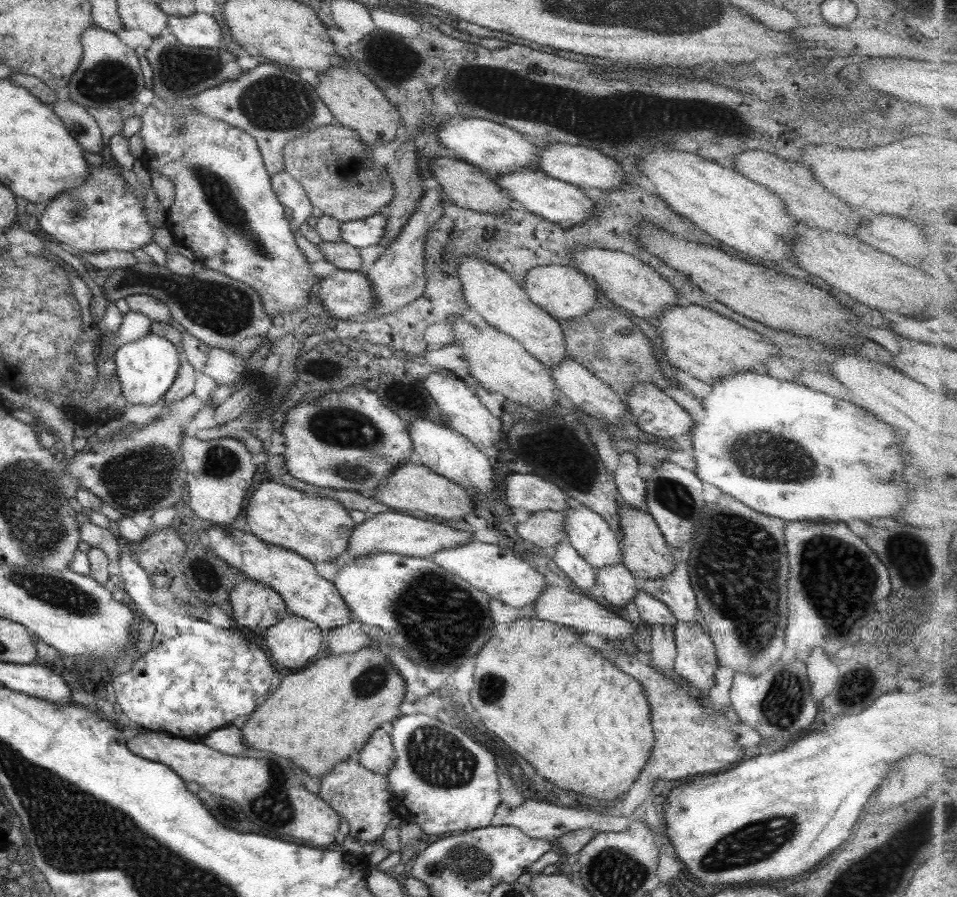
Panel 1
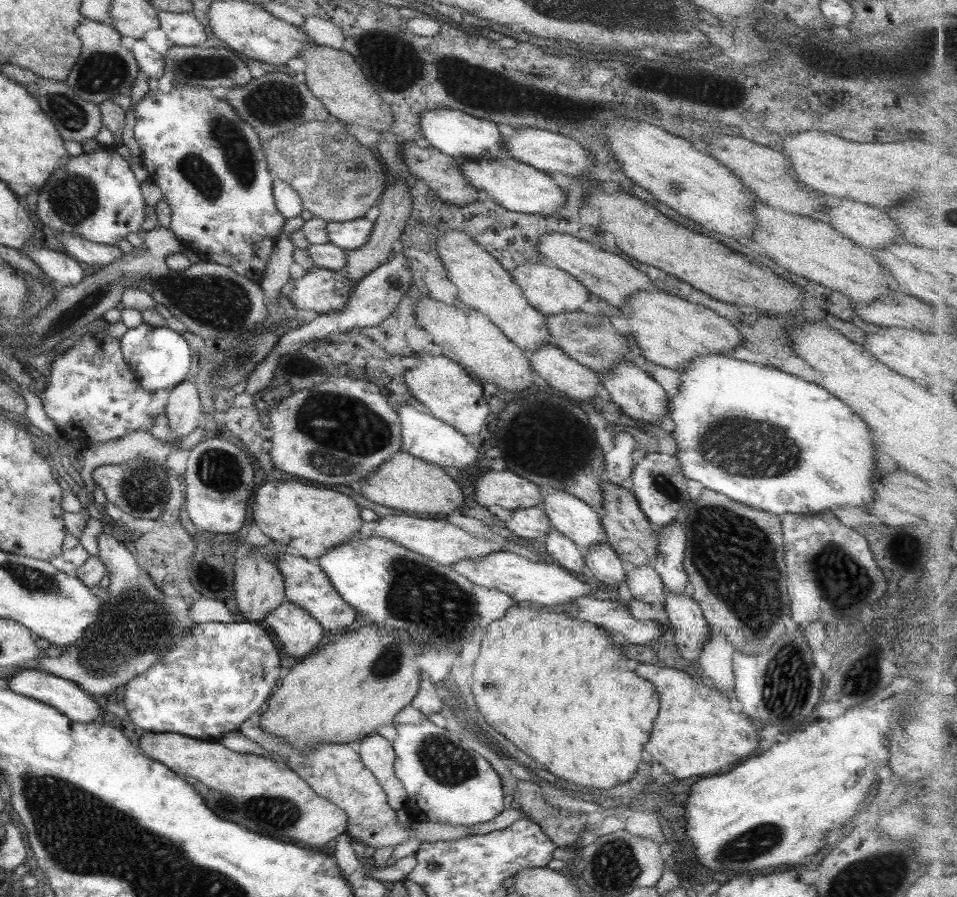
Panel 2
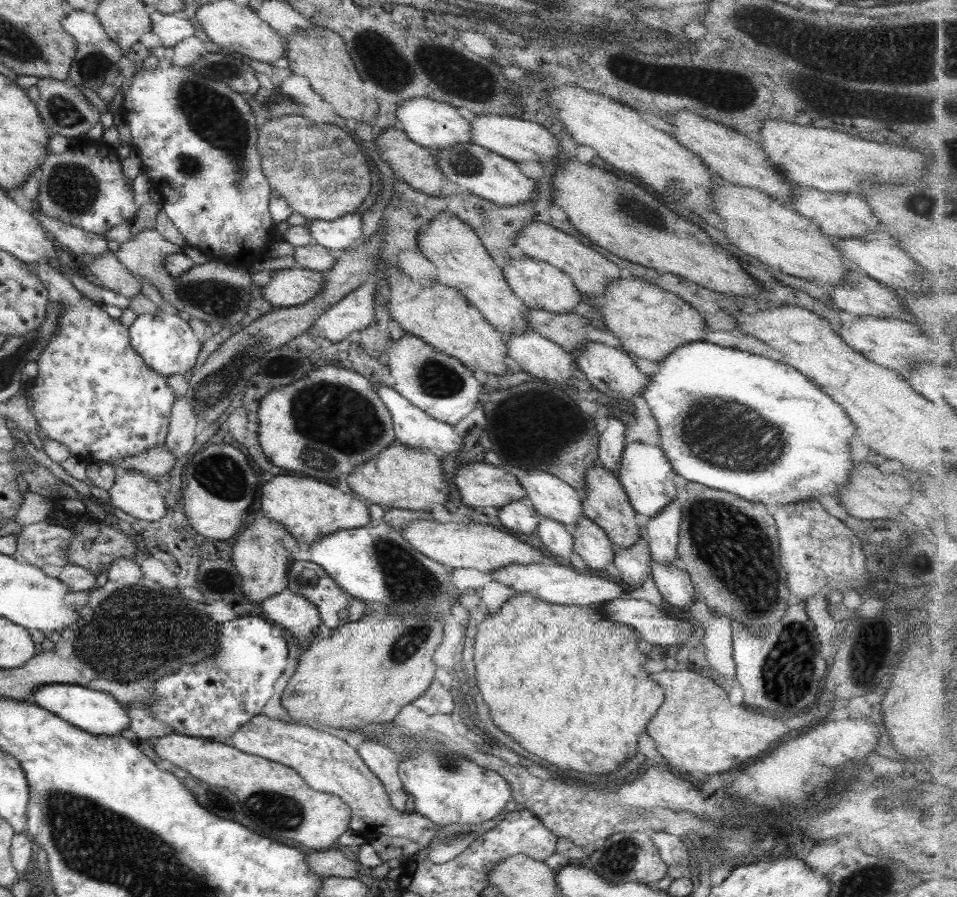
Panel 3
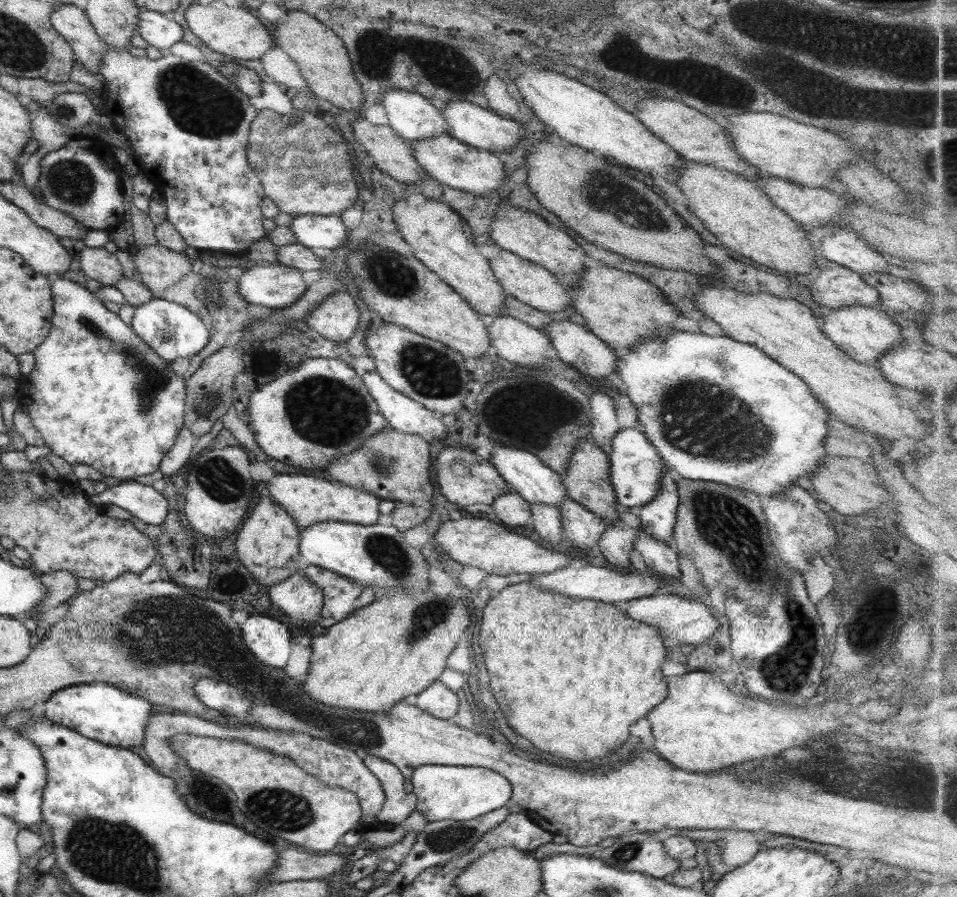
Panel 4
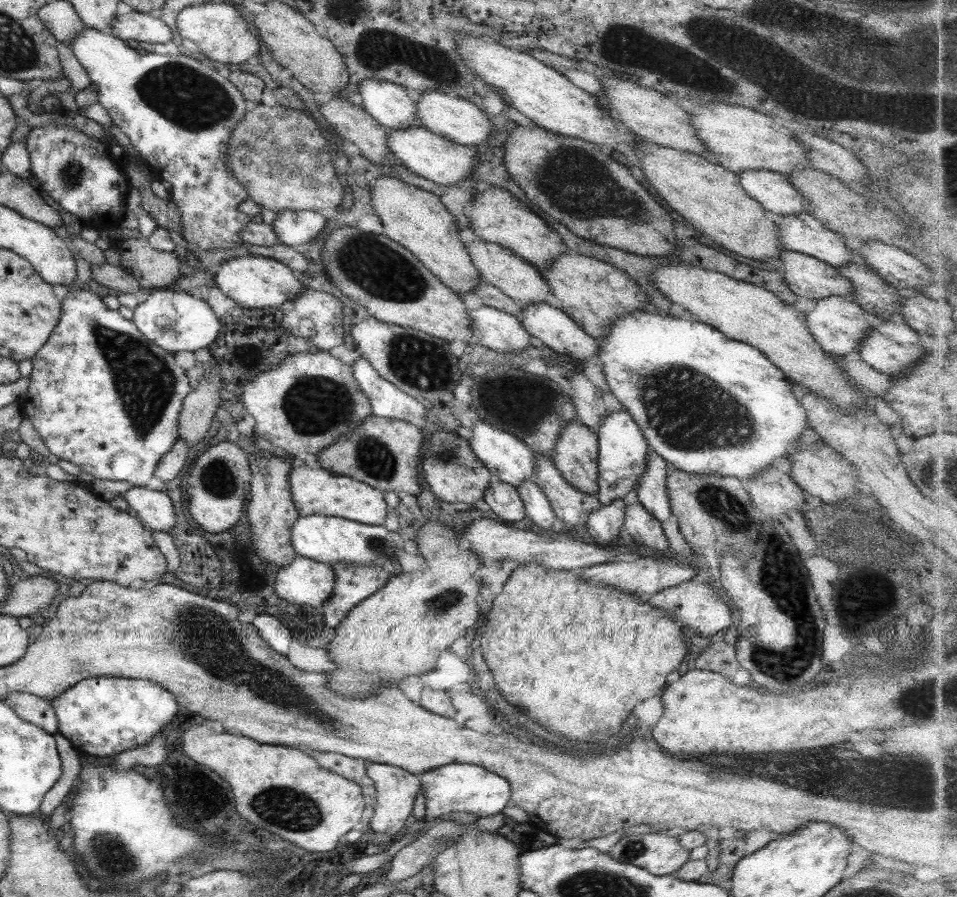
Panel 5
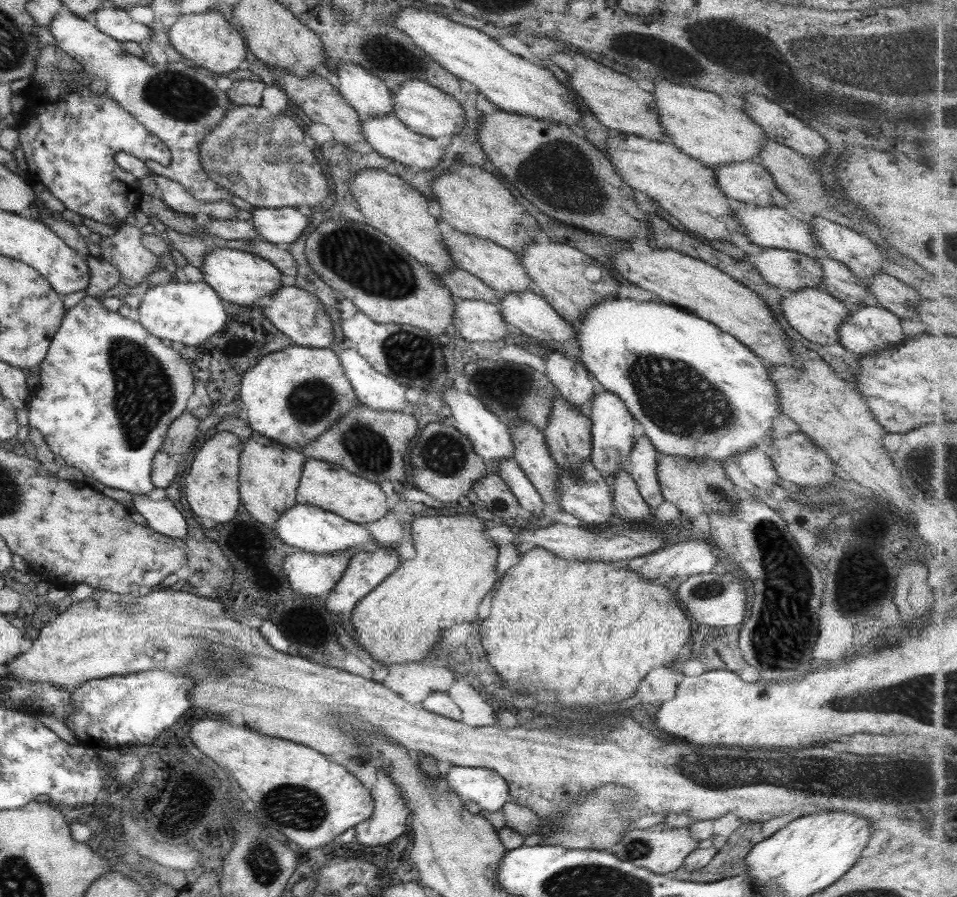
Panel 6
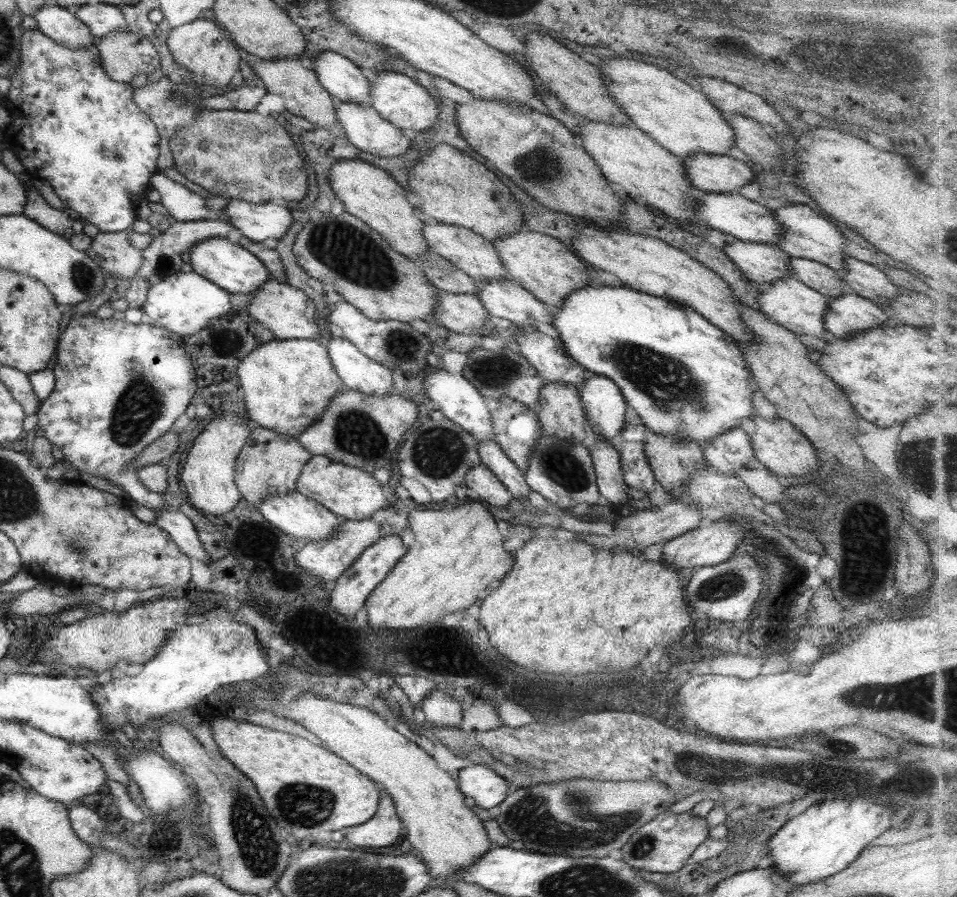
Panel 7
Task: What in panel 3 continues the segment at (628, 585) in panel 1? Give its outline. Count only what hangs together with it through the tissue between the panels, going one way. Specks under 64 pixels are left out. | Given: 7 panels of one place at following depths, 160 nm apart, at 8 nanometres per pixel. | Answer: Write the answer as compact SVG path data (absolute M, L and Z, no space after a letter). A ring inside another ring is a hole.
M582 516L570 535L573 537L572 550L584 561L588 570L604 574L604 568L612 562L615 551L605 532Z

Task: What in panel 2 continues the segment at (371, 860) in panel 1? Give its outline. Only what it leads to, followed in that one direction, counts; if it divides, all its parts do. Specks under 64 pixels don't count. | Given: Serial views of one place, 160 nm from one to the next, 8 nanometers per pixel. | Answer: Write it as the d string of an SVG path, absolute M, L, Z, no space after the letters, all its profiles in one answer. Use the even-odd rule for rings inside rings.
M251 715L241 726L238 732L243 736L259 744L269 754L277 754L277 760L287 762L287 766L297 773L317 796L337 805L345 814L347 819L346 833L353 839L360 840L362 844L374 848L385 848L395 846L407 837L415 837L420 842L448 841L468 834L485 834L497 829L505 828L513 824L518 818L528 818L525 811L518 807L503 809L493 820L463 826L458 824L439 824L427 821L411 820L410 825L399 825L395 820L395 811L386 803L386 795L377 783L373 774L369 772L360 761L356 748L350 744L323 743L311 749L309 753L299 753L291 745L287 745L283 738L263 733L259 729L259 715Z

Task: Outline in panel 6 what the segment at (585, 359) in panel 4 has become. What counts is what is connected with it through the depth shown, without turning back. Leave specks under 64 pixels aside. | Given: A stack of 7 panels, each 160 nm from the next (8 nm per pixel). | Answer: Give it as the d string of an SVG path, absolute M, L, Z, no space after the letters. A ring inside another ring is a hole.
M531 289L500 295L497 305L507 324L519 329L520 333L529 338L537 338L537 341L546 346L559 347L563 342L571 342L576 338L574 326L563 320L543 298L536 296Z

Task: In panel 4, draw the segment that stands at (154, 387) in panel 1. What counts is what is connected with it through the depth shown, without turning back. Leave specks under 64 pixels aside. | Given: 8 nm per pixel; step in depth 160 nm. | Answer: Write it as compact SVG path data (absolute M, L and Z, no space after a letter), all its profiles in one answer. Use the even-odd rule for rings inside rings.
M155 299L134 308L130 329L161 359L172 363L177 358L190 358L197 354L209 338L200 318L189 309L162 299Z

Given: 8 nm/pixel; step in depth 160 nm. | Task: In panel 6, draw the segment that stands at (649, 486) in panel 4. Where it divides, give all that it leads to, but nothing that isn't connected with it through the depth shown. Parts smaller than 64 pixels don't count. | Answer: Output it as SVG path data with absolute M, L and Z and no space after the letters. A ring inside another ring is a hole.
M605 390L594 395L586 414L591 423L592 451L589 459L595 470L609 484L611 483L609 480L621 469L621 462L631 452L634 443L633 418L625 408L623 401L618 396Z

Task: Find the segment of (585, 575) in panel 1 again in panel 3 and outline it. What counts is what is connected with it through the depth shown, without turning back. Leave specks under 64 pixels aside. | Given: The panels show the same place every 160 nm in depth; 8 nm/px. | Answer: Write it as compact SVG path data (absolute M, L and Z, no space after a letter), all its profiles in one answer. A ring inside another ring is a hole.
M540 517L536 530L543 546L551 555L569 560L573 537L560 522Z

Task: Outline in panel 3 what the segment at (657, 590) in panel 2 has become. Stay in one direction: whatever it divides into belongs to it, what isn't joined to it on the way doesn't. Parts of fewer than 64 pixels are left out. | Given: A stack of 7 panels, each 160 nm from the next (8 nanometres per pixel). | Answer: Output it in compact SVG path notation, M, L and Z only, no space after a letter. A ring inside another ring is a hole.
M641 537L631 548L615 548L612 558L621 583L630 590L641 586L650 577L650 561L649 549Z

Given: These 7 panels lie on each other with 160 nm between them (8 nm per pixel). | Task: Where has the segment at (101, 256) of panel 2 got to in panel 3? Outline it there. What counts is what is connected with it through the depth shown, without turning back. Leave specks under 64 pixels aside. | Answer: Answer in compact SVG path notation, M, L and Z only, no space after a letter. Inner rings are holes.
M36 211L35 214L39 217L41 226L45 228L45 231L50 233L55 241L66 246L76 255L89 254L94 257L101 257L108 252L105 238L50 218L40 211Z

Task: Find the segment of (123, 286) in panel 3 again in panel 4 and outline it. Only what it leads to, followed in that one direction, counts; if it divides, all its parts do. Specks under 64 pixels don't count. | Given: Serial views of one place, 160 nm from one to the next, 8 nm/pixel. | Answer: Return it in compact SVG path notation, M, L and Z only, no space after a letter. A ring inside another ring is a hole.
M84 247L80 252L81 271L91 279L94 285L113 287L123 278L122 268L113 254L106 252L103 247Z

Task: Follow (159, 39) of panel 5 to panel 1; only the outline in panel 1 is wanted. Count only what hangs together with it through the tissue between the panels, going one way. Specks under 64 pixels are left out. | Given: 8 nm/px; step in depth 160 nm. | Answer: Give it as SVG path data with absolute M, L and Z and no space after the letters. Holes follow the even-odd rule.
M206 13L167 17L167 26L175 40L191 48L217 48L221 45L221 28Z

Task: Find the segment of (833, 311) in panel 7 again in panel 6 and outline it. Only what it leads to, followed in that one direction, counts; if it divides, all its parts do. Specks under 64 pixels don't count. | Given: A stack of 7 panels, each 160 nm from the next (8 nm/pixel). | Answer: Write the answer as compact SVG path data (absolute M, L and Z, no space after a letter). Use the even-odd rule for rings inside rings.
M853 306L838 328L838 342L859 357L883 352L906 340L899 320L883 308Z

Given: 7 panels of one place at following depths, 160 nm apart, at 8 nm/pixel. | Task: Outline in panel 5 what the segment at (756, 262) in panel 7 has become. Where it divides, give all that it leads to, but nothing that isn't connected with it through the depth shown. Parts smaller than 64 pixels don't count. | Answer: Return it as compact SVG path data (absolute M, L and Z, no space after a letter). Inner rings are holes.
M787 250L777 258L782 266L780 276L793 294L810 301L826 296L851 296L849 281L825 262Z

